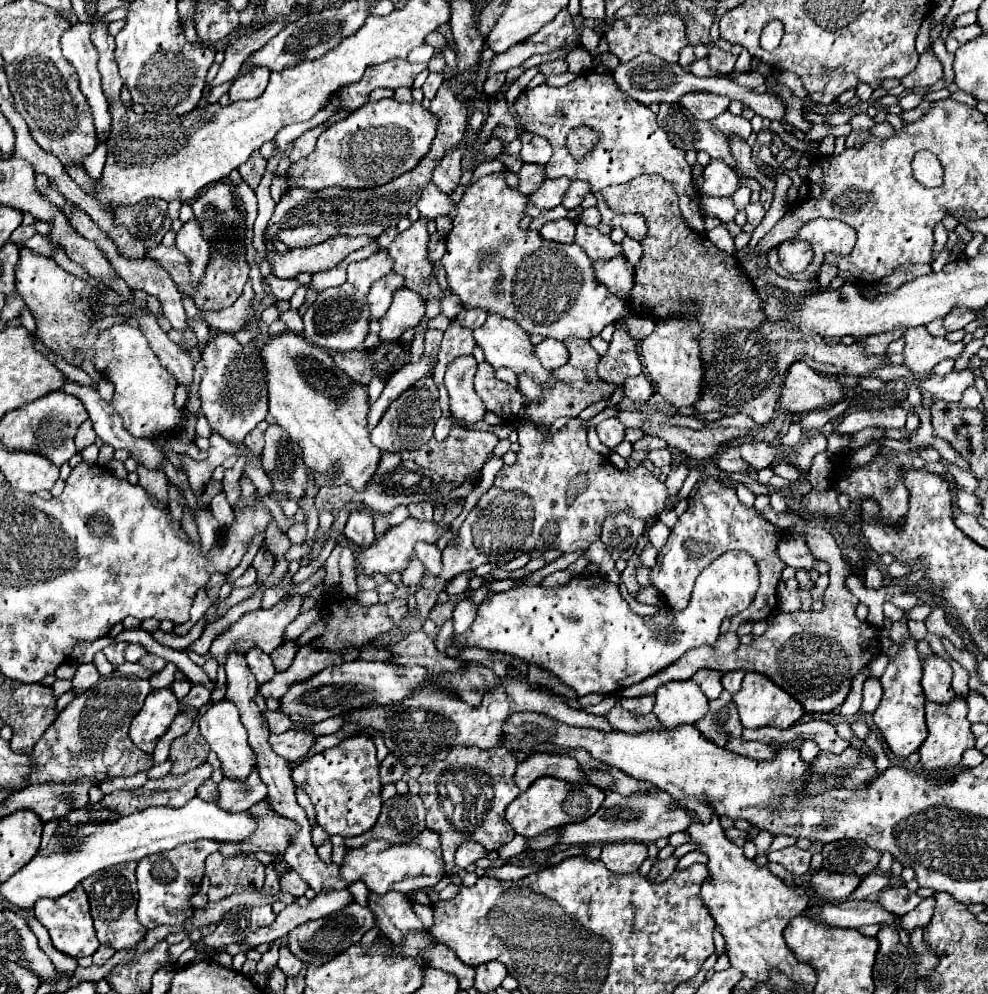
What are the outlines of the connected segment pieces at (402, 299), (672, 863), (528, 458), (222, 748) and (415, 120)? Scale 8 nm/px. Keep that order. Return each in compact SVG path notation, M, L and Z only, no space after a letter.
M404 286L396 290L388 312L380 318L380 326L382 326L378 334L380 340L382 342L400 340L400 336L408 328L416 328L420 324L420 320L424 318L424 310L426 310L426 302L416 292L404 290Z
M668 858L668 860L662 860L662 862L656 862L652 868L650 868L650 872L648 872L648 880L652 882L652 884L664 884L672 874L674 874L674 870L676 870L676 858Z
M572 418L566 426L562 426L552 440L546 440L546 434L536 430L536 424L522 420L518 424L518 442L520 452L518 460L512 466L504 466L490 490L478 500L478 504L466 516L458 544L446 546L442 552L444 568L440 576L424 574L424 590L414 594L420 618L408 616L400 626L386 632L372 642L376 648L384 648L400 640L404 632L420 630L426 612L436 604L438 592L444 590L444 584L468 570L476 570L480 564L502 564L510 562L522 554L530 554L532 550L560 550L562 554L588 550L588 546L600 538L600 524L610 512L630 510L634 516L646 520L652 514L660 514L664 510L672 510L680 496L668 494L666 482L660 482L652 476L650 470L638 466L636 470L618 470L610 464L608 458L594 452L586 442L586 430L580 418Z
M228 700L212 702L212 706L200 716L198 726L200 726L200 734L206 738L210 748L218 754L218 758L222 762L224 776L228 776L232 780L244 780L250 774L250 770L254 768L256 758L252 756L252 748L248 746L246 730L244 730L244 726L240 722L238 708L232 702L228 702Z
M394 98L368 102L344 120L328 126L320 134L314 152L296 164L290 164L288 184L290 188L308 190L322 190L330 186L358 190L388 184L406 170L414 168L428 152L436 134L436 124L436 116L424 110L418 102L402 104Z

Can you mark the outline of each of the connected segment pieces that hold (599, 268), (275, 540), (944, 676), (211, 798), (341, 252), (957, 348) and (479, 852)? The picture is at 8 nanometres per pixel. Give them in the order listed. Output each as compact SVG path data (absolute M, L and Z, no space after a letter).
M622 254L620 258L612 258L608 262L594 262L594 274L618 298L626 298L632 290L632 266L628 268L628 262Z
M275 520L268 525L264 542L276 559L282 558L291 547L289 538L280 530Z
M930 654L924 658L922 688L926 700L942 702L942 704L950 702L954 698L950 680L952 680L952 668L944 658L940 658L938 654Z
M208 780L204 782L200 788L198 788L198 796L206 802L218 802L220 798L220 792L218 792L218 786L214 784L214 780Z
M336 236L326 242L308 246L308 248L294 248L286 254L272 254L272 272L276 278L296 278L300 272L320 272L330 270L338 262L342 262L350 252L368 246L372 240L366 236Z
M924 326L906 330L904 334L904 358L906 366L914 374L928 374L940 360L958 358L964 348L964 342L950 344L946 338L934 338Z
M468 840L468 842L462 842L462 844L458 846L454 858L456 858L456 866L458 866L458 868L466 868L468 864L476 862L476 860L482 858L482 856L488 856L488 850L484 850L484 846L480 846L480 842Z

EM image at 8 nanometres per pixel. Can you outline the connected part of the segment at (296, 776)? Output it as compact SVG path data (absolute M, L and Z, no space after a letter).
M350 736L338 746L312 756L310 760L302 762L292 770L292 780L296 788L302 788L310 796L316 808L318 824L328 834L358 836L368 832L372 824L376 824L376 818L382 808L382 784L378 776L376 746L370 736Z

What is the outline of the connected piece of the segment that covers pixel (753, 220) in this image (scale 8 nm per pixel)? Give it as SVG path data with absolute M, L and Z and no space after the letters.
M750 202L750 204L746 206L746 216L748 216L748 222L750 222L750 224L754 224L754 226L758 226L758 224L762 222L764 214L766 214L766 212L762 210L760 202Z

